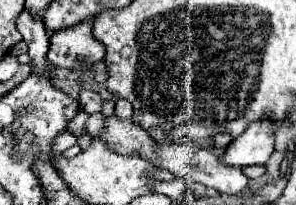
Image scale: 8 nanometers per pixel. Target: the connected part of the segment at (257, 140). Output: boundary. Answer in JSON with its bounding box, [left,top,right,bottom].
[220,122,274,168]

